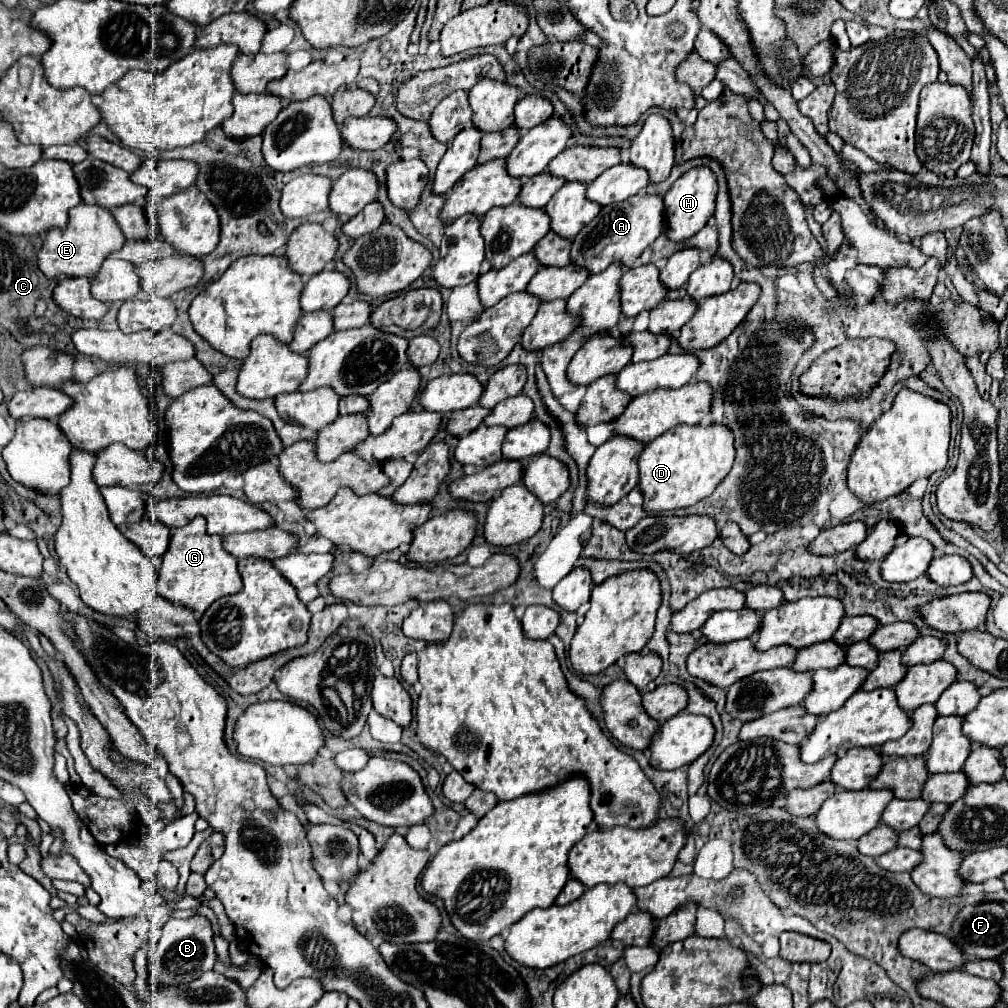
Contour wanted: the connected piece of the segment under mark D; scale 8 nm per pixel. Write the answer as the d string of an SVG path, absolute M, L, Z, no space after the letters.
M680 424L646 444L638 458L638 488L642 492L642 508L646 512L666 512L694 506L714 492L726 478L734 462L734 436L726 426Z

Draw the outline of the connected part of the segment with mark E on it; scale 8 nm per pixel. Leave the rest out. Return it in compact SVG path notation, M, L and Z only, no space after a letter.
M78 204L76 208L70 210L68 224L66 228L52 228L46 234L44 246L38 250L38 268L46 278L92 278L104 258L110 252L116 252L124 244L124 234L120 232L118 224L114 222L110 210L98 208L98 206L88 206L88 204Z

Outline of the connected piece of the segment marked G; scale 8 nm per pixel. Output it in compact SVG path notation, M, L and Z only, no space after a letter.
M202 516L194 518L190 524L172 530L170 546L162 556L162 566L158 572L158 596L166 598L172 604L204 614L206 608L230 594L242 590L242 580L238 574L238 560L222 548L220 536L206 536L206 520Z

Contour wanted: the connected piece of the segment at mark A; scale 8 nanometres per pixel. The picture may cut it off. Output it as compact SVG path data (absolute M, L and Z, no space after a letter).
M632 196L624 202L604 206L598 216L578 232L572 240L570 260L578 268L586 268L590 274L604 272L610 264L618 262L624 268L632 268L634 260L664 232L664 200L662 196Z

